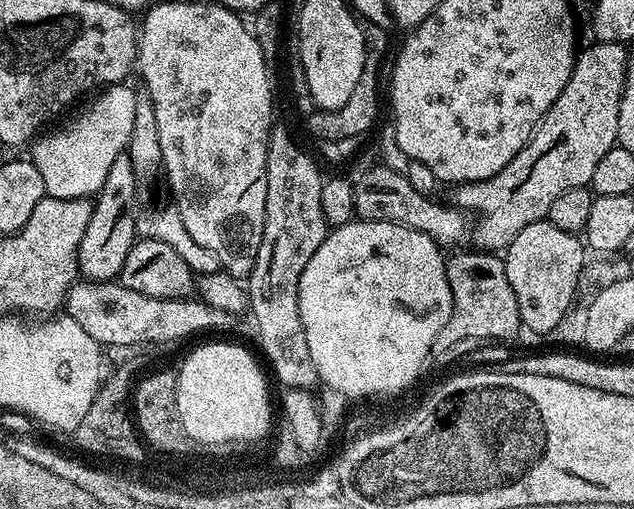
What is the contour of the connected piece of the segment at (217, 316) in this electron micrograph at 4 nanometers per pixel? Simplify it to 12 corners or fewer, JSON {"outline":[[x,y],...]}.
{"outline":[[83,278],[63,311],[89,340],[172,344],[233,313]]}

